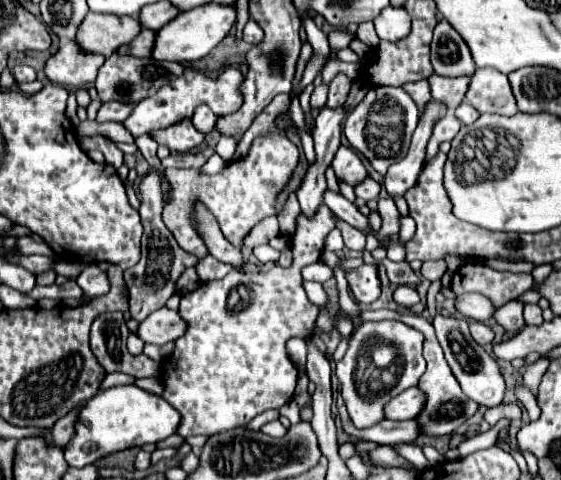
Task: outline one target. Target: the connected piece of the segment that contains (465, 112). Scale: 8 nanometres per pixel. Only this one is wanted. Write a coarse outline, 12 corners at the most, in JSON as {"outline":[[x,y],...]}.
{"outline":[[468,101],[456,109],[464,125],[470,125],[480,117]]}

